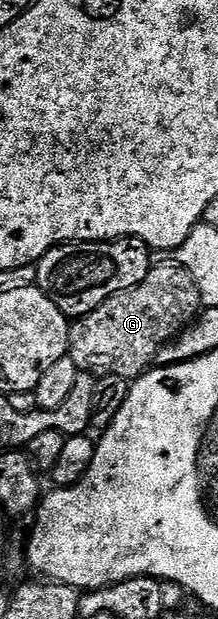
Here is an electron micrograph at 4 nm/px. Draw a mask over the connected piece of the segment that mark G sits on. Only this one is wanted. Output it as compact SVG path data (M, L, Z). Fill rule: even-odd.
M176 264L154 265L150 269L147 280L143 280L143 284L111 296L103 304L99 304L99 308L95 308L90 314L84 314L82 318L76 319L70 325L67 356L77 365L78 371L92 374L98 379L129 378L128 380L136 380L156 363L157 353L166 344L173 341L186 326L190 325L201 309L199 288L183 267Z

